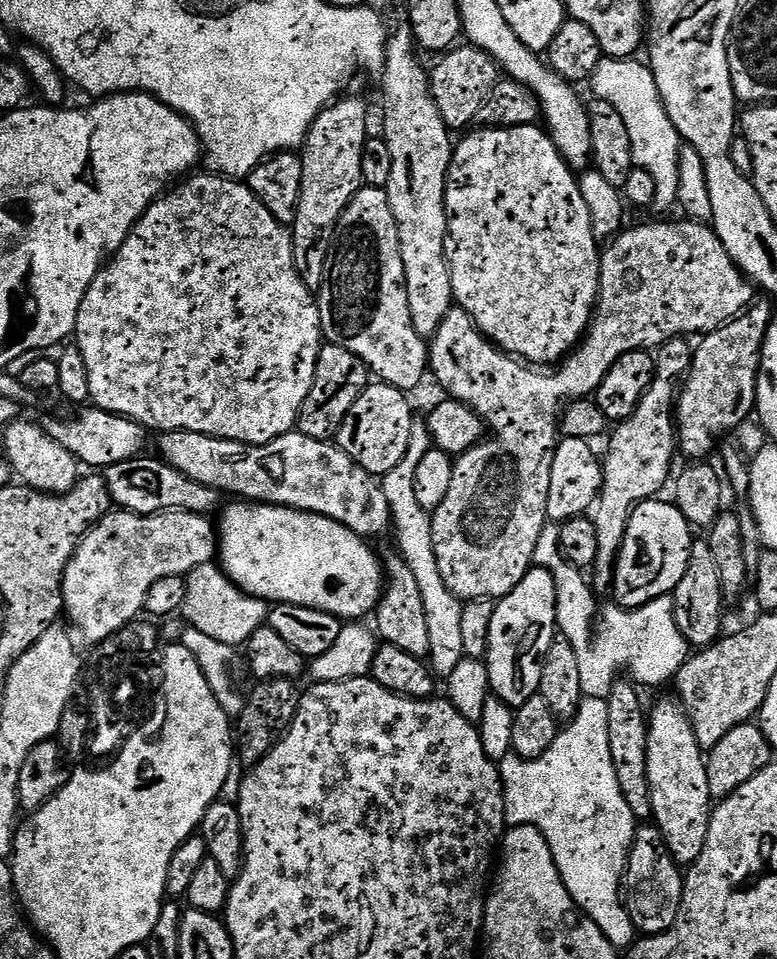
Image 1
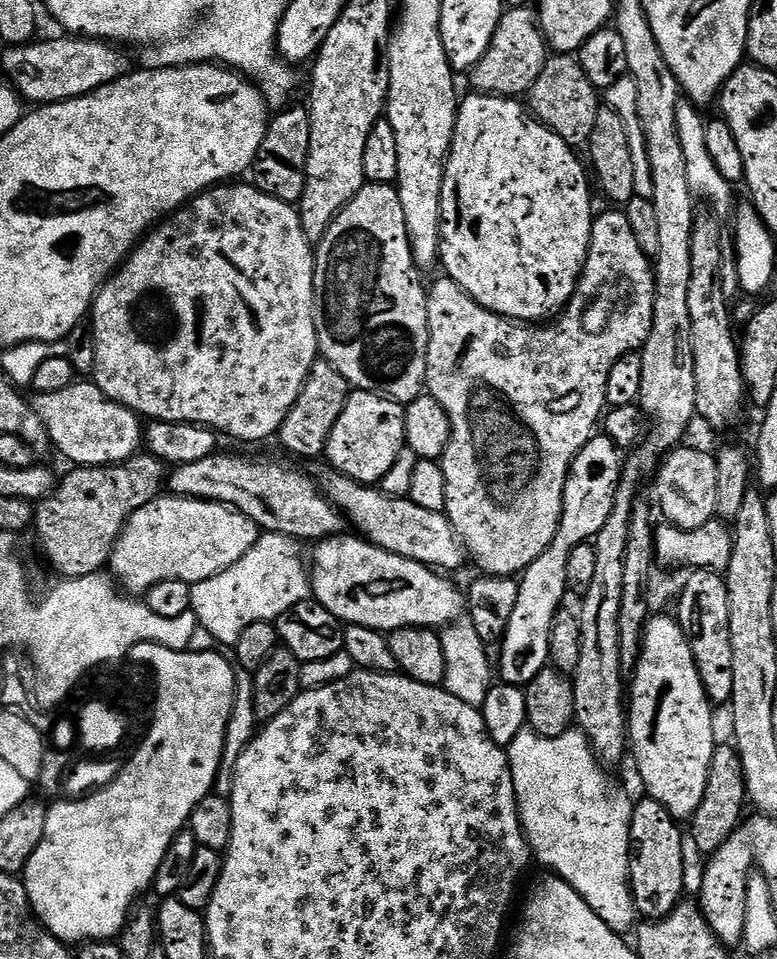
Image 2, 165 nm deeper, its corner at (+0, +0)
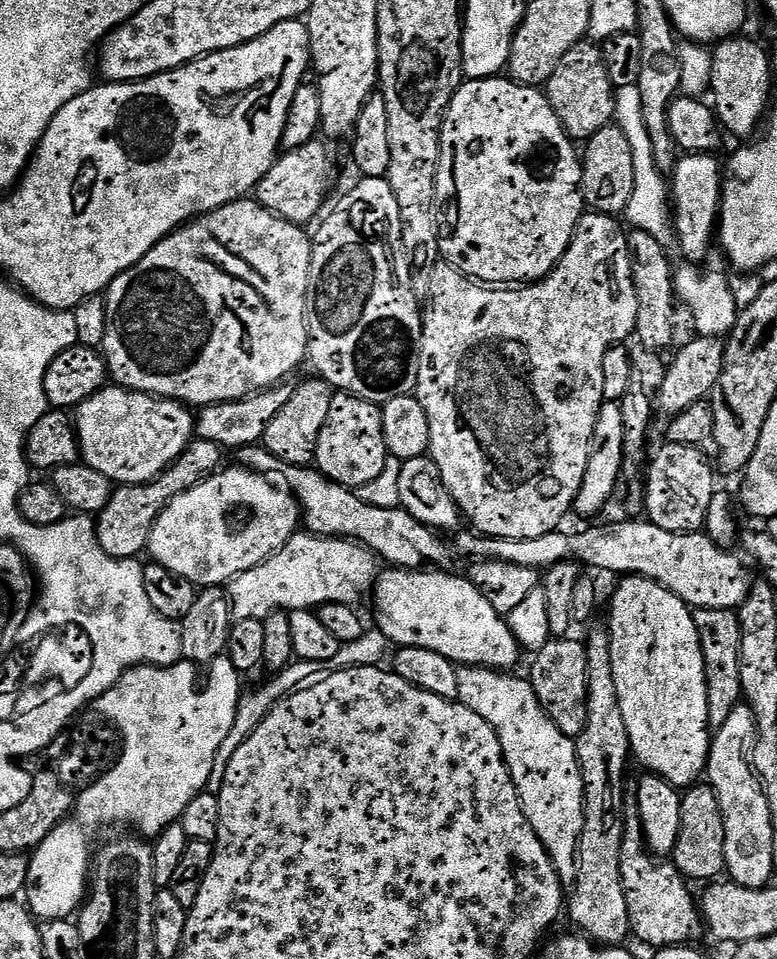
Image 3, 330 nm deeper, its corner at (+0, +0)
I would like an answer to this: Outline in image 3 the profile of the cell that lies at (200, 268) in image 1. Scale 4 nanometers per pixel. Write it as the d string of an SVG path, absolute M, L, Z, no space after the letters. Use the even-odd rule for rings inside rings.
M241 198L230 202L226 206L222 206L218 210L208 212L205 216L197 216L194 220L189 220L180 225L176 231L170 233L162 242L158 242L139 260L134 266L130 266L130 270L126 270L118 278L114 278L114 282L106 290L104 301L106 302L106 338L102 345L102 355L104 361L108 364L109 377L119 387L128 388L131 392L146 392L149 396L158 396L166 400L178 400L185 406L203 406L206 404L217 404L218 402L230 402L231 400L241 400L247 396L252 396L255 392L260 392L263 388L273 388L275 384L287 381L288 375L299 366L305 363L308 355L308 275L310 274L310 262L312 261L312 241L309 233L301 225L291 224L276 216L270 210L266 210L258 203L255 198Z

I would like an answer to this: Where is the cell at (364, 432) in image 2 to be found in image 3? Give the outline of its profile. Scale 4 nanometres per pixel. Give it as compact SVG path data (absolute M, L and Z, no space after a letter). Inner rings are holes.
M337 391L330 402L330 414L326 414L326 426L318 434L318 446L314 461L318 471L344 488L367 488L388 461L386 438L382 434L381 405L372 404L347 392Z

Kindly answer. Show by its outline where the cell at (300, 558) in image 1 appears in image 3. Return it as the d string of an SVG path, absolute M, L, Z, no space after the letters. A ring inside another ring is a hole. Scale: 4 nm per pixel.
M409 568L384 571L377 575L371 593L377 608L374 624L393 645L438 650L457 666L515 669L512 667L522 657L522 649L509 621L498 615L463 575L451 576L448 570L412 572Z

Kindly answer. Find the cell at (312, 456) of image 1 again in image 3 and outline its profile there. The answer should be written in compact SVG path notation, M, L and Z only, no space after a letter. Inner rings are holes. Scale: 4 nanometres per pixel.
M623 518L617 524L604 524L601 528L588 528L585 532L572 532L567 536L564 530L557 530L550 534L542 534L542 538L498 538L497 536L486 536L483 534L477 534L475 531L460 530L455 533L456 544L454 548L457 553L460 552L464 556L472 556L473 561L477 560L501 560L507 564L513 564L514 566L530 566L537 570L547 570L552 568L556 564L567 564L569 562L575 562L585 569L597 568L600 572L620 572L621 577L626 576L644 576L647 580L653 580L655 584L660 584L666 590L670 590L676 597L684 604L688 605L689 608L695 610L698 608L709 608L710 610L736 610L739 609L740 604L748 596L748 591L752 588L753 581L748 580L748 572L744 569L744 564L735 556L735 551L719 548L718 545L707 536L703 531L699 532L671 532L670 530L662 530L662 526L654 526L647 519L644 518Z

